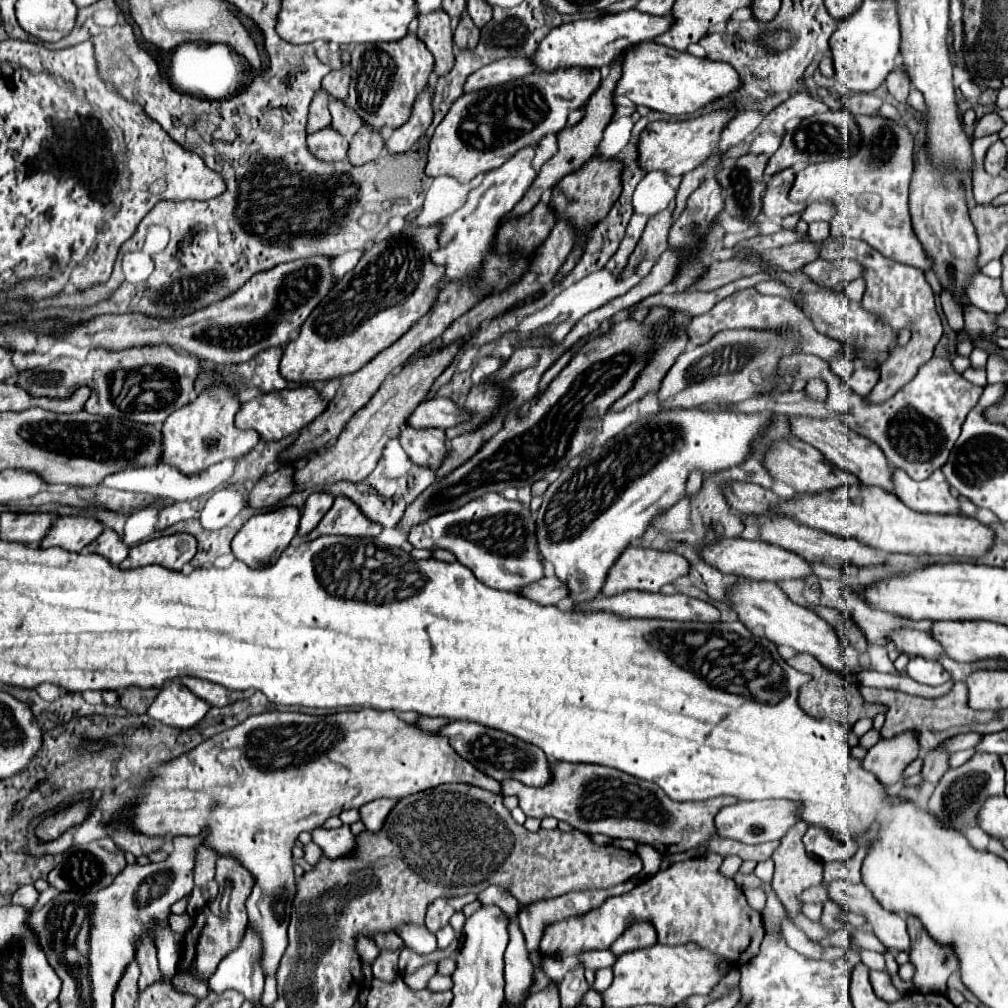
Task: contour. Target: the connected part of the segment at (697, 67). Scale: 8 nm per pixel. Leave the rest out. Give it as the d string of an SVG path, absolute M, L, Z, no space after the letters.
M648 40L628 50L624 58L622 80L616 86L616 96L626 96L636 106L648 106L670 116L684 116L694 114L706 104L732 94L740 86L742 80L730 64L714 62L710 58L696 58L688 52L678 52Z

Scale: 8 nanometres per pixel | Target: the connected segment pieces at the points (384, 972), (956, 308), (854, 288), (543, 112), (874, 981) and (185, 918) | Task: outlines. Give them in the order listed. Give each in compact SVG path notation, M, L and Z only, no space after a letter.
M400 948L398 950L382 950L380 956L372 962L373 976L382 978L382 980L394 980L398 976L400 952Z
M951 290L943 291L940 301L949 326L959 334L964 329L964 317L960 304L954 299Z
M854 280L854 282L844 282L842 284L844 292L850 299L850 306L852 309L858 309L862 307L862 294L866 290L866 282L864 280Z
M558 68L552 72L536 70L524 78L466 92L448 110L436 128L428 150L428 176L452 176L460 182L472 182L478 174L486 174L502 166L518 150L538 144L542 136L560 132L568 114L582 108L592 92L600 86L598 68Z
M870 970L870 984L874 988L874 992L878 994L878 998L886 1000L886 1002L896 1002L900 998L898 990L892 986L890 976L886 972L878 972L878 970Z
M170 914L170 928L176 932L176 934L186 934L188 928L192 926L192 918L188 914L182 914L182 916L176 916L176 914Z

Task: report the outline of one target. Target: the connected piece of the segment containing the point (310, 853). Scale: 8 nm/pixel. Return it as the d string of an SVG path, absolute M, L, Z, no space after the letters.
M310 842L310 844L306 844L304 846L304 860L308 862L308 864L312 864L312 866L316 866L318 862L320 862L320 858L322 858L322 848L318 846L318 844L314 844L314 842Z

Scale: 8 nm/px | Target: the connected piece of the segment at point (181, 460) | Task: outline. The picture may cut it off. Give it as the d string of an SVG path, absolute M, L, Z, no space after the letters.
M212 384L208 386L198 398L180 410L172 412L164 426L164 448L162 448L162 462L176 466L184 474L198 474L212 464L218 464L226 458L240 458L248 454L258 442L260 434L254 430L238 430L234 426L234 416L240 410L240 400L226 384Z

